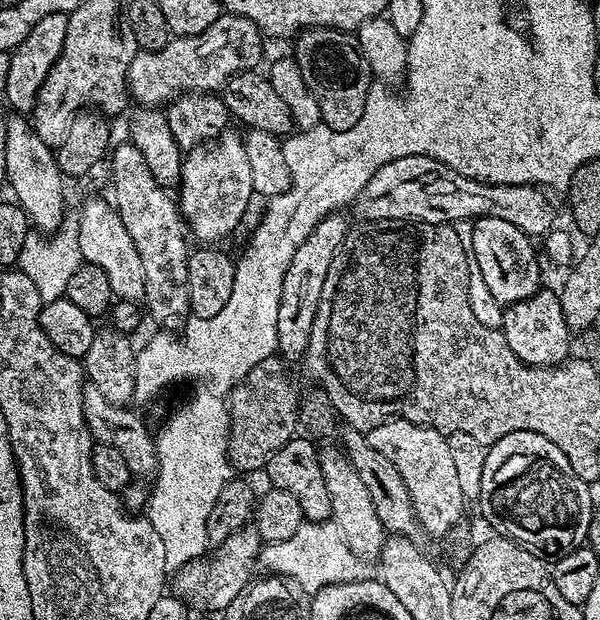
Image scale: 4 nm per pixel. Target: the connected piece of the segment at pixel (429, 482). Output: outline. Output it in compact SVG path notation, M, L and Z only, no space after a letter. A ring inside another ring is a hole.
M384 421L378 427L367 430L366 436L374 450L386 455L402 475L413 504L414 515L420 528L429 537L439 539L464 516L466 502L458 483L454 463L450 456L447 436L425 425L409 421Z

